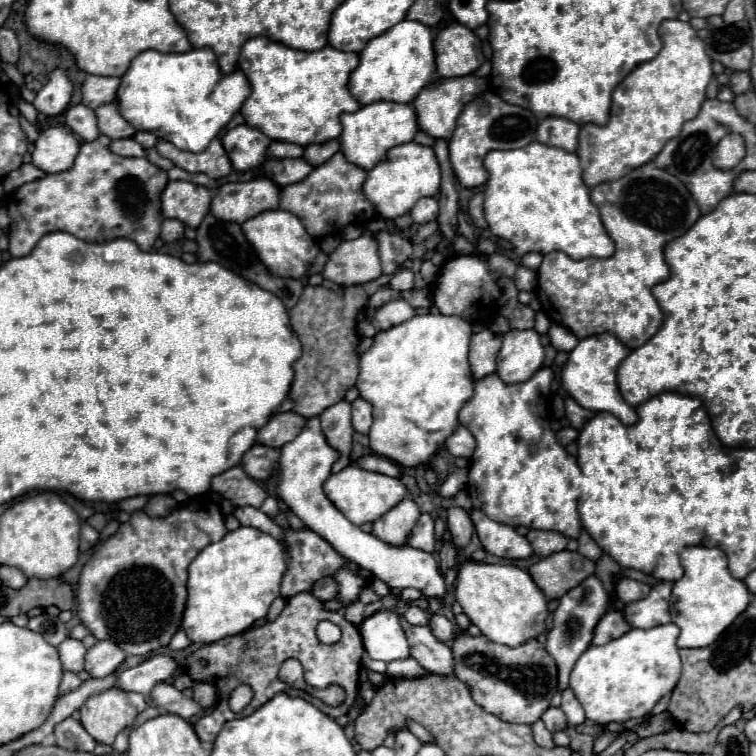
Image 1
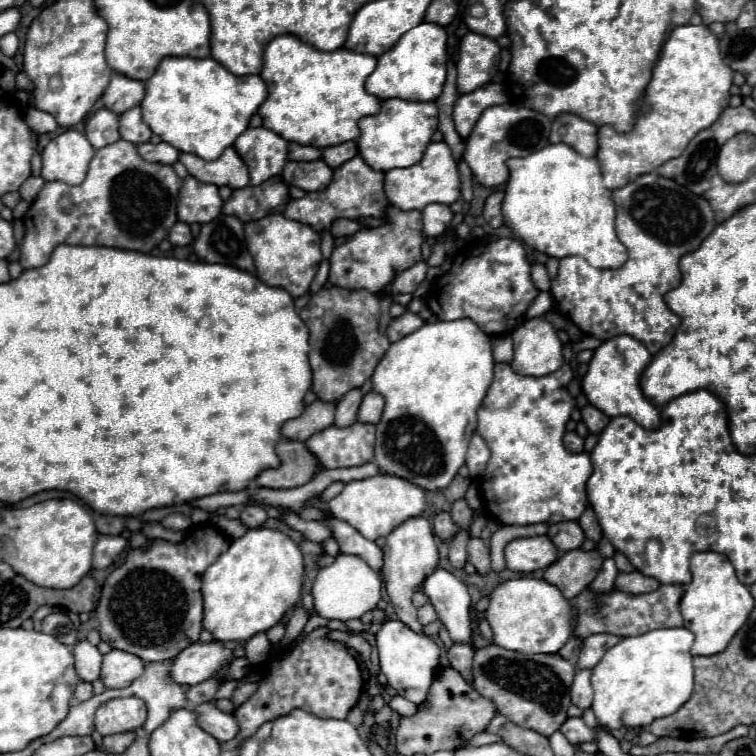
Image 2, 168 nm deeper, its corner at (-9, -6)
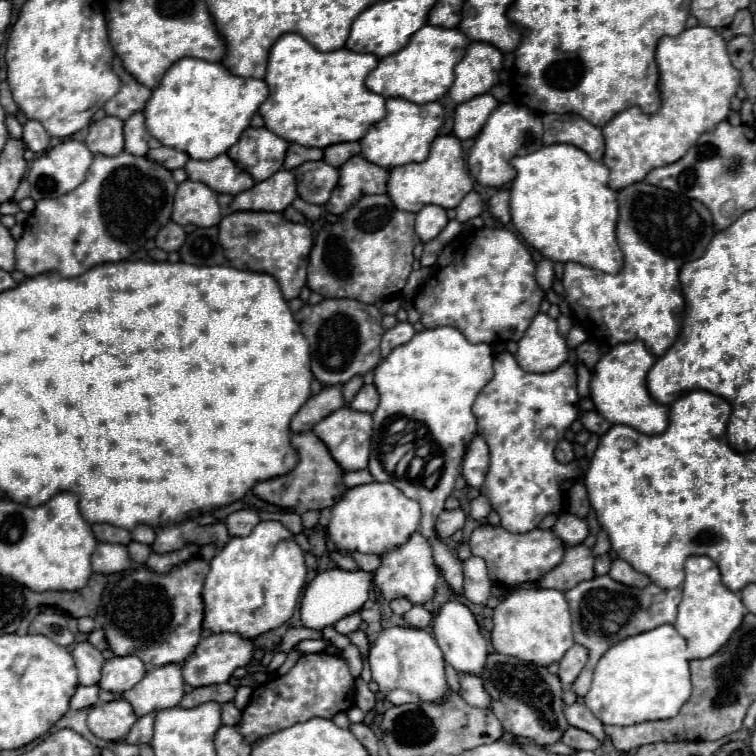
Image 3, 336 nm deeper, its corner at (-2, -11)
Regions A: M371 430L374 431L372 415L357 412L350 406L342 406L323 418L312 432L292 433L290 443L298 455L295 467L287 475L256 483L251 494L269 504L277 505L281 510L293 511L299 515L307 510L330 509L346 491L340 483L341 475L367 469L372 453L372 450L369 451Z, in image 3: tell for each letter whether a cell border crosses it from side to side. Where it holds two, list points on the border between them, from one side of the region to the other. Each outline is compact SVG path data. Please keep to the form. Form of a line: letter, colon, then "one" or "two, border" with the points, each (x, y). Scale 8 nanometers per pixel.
A: two, border (313, 431), (328, 452), (343, 472)

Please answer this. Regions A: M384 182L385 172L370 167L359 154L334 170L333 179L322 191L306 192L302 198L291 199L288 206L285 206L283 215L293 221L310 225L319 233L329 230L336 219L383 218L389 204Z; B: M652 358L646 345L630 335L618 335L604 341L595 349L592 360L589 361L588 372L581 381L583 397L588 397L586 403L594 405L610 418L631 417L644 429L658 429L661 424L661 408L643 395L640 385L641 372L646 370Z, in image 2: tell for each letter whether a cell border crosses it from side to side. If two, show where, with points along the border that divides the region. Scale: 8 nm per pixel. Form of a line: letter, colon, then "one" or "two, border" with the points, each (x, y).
A: one
B: one

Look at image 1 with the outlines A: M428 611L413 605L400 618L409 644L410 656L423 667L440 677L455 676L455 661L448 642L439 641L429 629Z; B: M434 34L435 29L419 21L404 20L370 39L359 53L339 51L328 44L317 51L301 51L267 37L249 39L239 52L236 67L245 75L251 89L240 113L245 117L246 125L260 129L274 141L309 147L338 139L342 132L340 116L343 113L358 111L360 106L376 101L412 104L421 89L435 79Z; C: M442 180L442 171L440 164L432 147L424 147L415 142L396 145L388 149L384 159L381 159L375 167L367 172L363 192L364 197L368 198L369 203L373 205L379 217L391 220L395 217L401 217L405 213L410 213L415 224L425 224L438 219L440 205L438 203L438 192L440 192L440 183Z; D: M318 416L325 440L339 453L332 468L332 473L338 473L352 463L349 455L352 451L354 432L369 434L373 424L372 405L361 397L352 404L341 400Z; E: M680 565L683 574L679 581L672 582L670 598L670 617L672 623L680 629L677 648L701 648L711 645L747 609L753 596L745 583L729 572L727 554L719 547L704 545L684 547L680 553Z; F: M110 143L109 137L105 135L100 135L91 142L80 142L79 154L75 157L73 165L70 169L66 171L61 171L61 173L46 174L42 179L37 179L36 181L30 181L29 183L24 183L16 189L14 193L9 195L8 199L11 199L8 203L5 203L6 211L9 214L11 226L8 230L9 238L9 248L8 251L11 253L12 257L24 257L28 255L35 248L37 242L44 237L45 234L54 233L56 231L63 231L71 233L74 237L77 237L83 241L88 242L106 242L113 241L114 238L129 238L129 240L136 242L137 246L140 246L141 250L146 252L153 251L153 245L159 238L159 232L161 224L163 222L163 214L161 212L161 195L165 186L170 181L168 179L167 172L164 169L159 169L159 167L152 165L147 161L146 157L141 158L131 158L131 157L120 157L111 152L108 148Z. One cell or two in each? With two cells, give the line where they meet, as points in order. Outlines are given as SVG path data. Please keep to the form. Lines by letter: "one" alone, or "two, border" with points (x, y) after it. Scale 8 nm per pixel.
A: two, border (401, 618), (414, 625), (427, 626)
B: two, border (358, 53), (358, 63), (348, 76), (347, 87), (359, 106)
C: two, border (436, 197), (434, 195), (423, 196), (410, 209), (410, 212)
D: two, border (352, 404), (351, 424), (354, 431)
E: one
F: one

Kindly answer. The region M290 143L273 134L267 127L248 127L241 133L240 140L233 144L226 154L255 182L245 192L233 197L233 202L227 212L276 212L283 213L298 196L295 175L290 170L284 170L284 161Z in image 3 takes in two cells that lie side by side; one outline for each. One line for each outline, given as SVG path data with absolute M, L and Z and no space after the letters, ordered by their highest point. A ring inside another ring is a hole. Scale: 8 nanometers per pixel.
M248 127L226 154L257 183L284 169L289 146L267 127Z
M279 170L273 176L257 182L245 192L233 197L227 212L283 213L298 196L295 175L290 170Z

